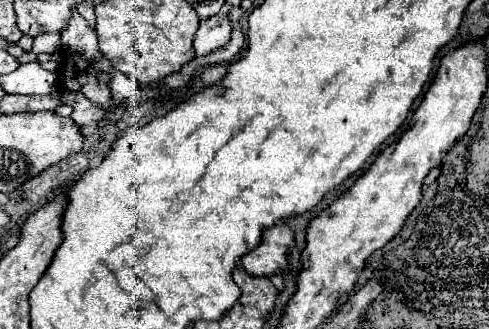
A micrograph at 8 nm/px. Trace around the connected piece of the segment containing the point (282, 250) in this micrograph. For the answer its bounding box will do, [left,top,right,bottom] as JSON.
[241,222,295,276]

